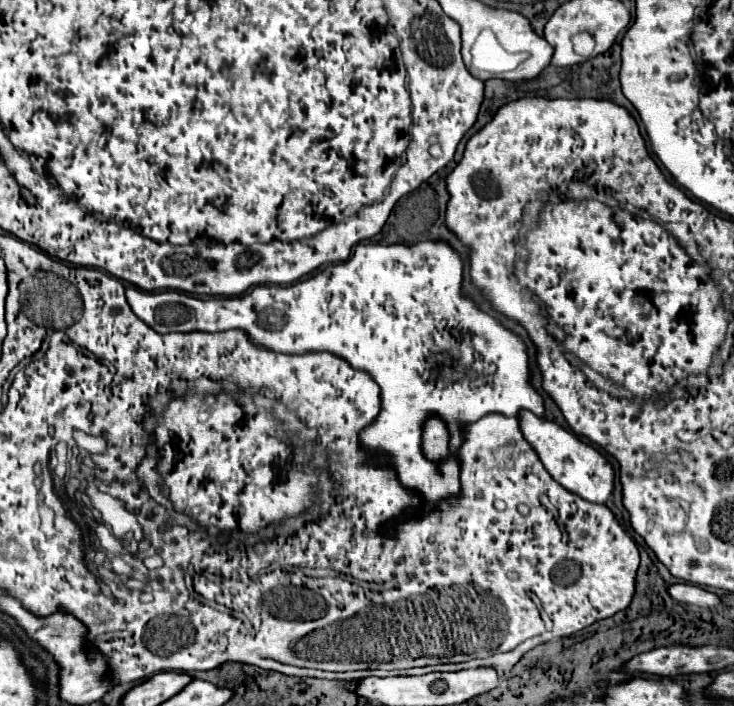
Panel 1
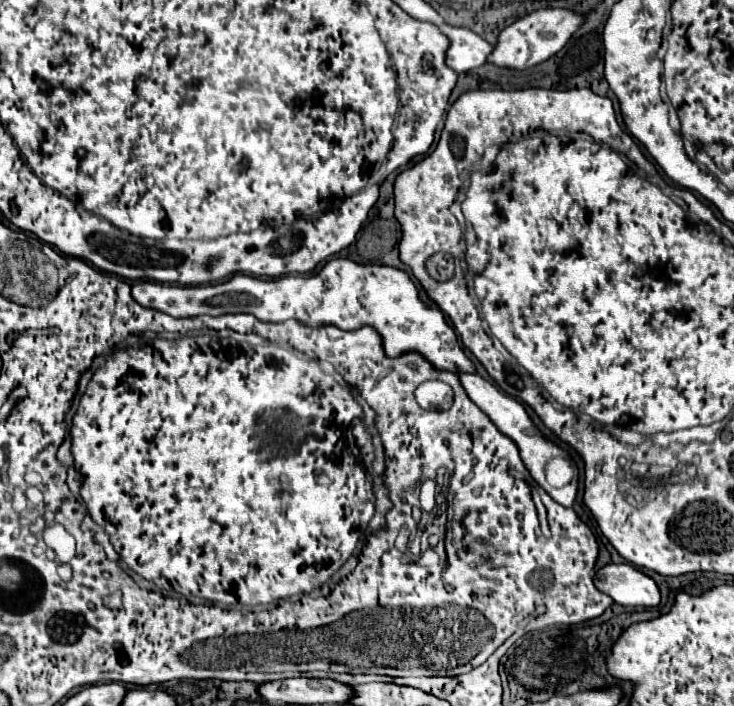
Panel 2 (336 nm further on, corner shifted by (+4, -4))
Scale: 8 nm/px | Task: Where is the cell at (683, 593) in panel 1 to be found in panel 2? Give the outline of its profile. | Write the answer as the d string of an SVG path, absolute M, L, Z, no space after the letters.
M610 563L596 573L594 583L602 593L626 607L656 607L660 603L658 585L632 565Z

